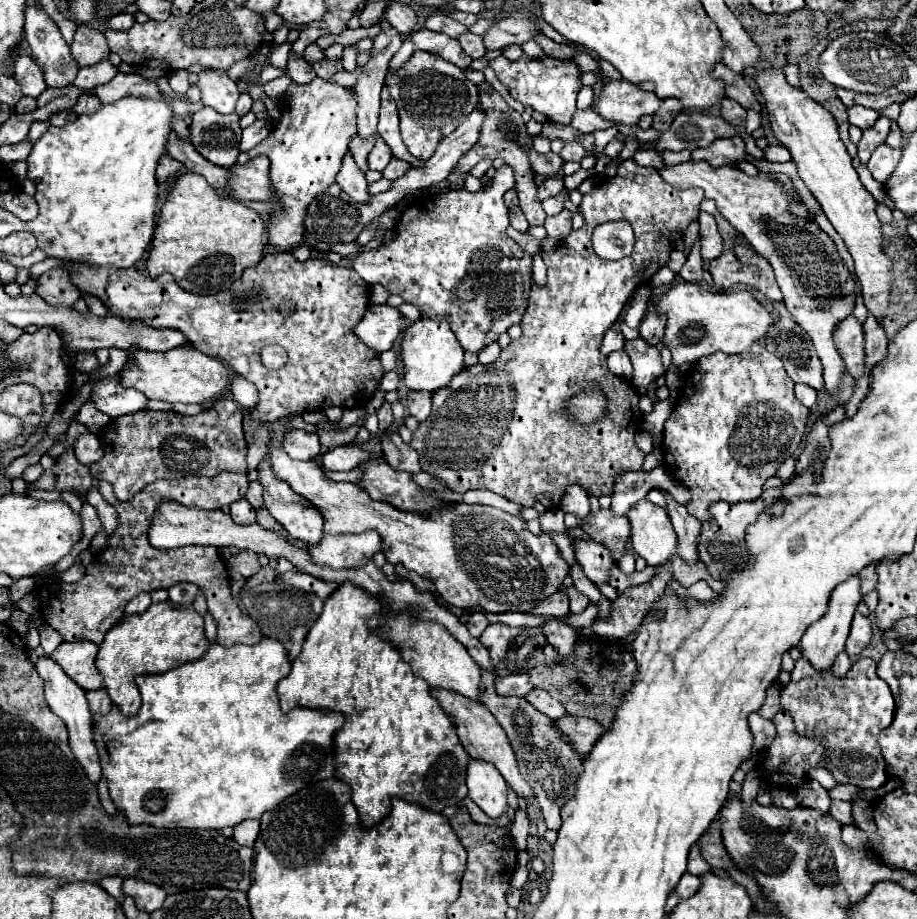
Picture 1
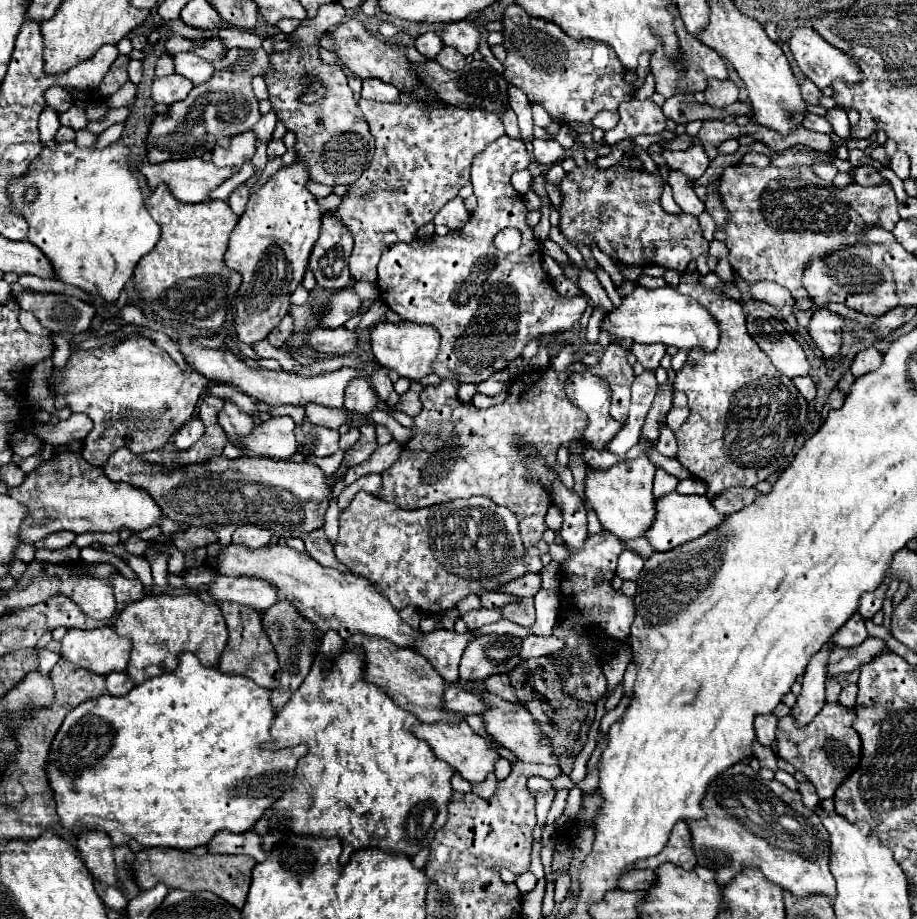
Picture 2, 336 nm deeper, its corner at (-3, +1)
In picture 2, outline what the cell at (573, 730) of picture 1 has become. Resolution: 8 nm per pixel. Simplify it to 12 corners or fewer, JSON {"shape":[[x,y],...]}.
{"shape":[[487,694],[487,732],[523,762],[557,764],[531,714]]}

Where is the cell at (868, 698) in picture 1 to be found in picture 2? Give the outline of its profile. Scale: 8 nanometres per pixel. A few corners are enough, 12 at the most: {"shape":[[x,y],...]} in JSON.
{"shape":[[825,704],[811,724],[777,726],[777,754],[821,800],[861,760],[853,708]]}

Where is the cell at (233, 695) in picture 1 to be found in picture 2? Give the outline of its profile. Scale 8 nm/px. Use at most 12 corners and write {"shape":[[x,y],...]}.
{"shape":[[181,654],[73,708],[61,826],[191,850],[247,832],[305,744],[269,694]]}

